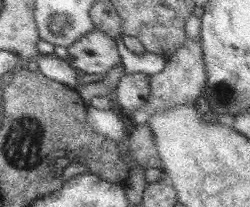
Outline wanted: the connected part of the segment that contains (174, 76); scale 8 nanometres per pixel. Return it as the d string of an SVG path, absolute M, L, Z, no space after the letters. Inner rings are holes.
M187 38L184 40L182 48L178 49L173 58L167 61L161 72L149 75L150 89L147 103L143 103L139 109L126 114L128 122L131 126L145 125L151 113L157 112L157 110L163 111L165 108L195 102L195 99L201 94L205 79L207 79L207 74L205 74L200 41Z

